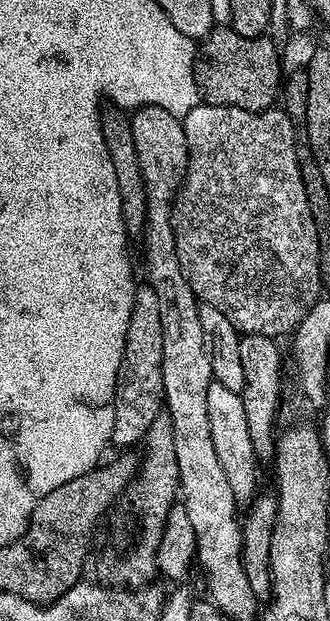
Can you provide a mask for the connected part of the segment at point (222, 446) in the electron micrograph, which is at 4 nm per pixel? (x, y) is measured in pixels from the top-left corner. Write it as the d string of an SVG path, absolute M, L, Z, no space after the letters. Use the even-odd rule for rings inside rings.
M212 382L206 389L206 413L210 417L210 441L214 441L214 453L222 461L226 481L230 481L230 493L234 493L237 504L248 505L256 498L256 459L258 452L250 441L250 429L246 426L246 409L241 392L226 389L226 385Z

